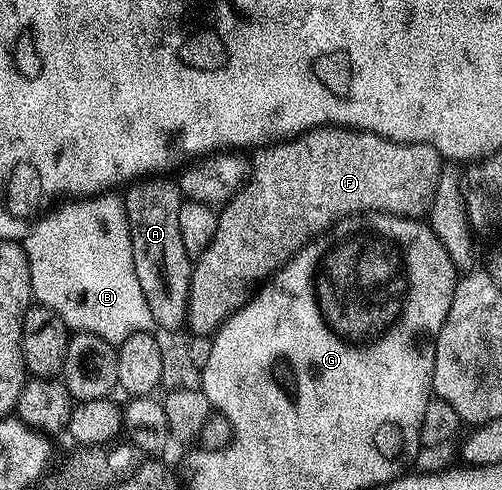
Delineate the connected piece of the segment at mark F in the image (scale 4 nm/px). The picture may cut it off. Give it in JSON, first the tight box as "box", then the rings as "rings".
{"box":[184,125,444,337],"rings":[[[321,125],[318,129],[309,129],[306,133],[300,133],[298,136],[291,137],[285,141],[275,141],[269,145],[261,146],[255,153],[258,154],[254,158],[251,156],[248,161],[248,180],[225,205],[221,206],[214,237],[204,247],[202,253],[198,254],[192,261],[184,325],[186,329],[187,327],[191,329],[190,333],[195,337],[210,337],[217,333],[219,327],[225,323],[227,317],[231,313],[235,313],[240,306],[246,303],[255,286],[265,282],[276,270],[287,265],[308,242],[313,241],[315,237],[325,233],[333,222],[356,213],[365,213],[367,211],[394,213],[398,217],[425,218],[432,207],[432,195],[436,195],[436,179],[440,177],[440,171],[444,164],[444,158],[426,143],[388,141],[386,138],[375,133],[365,133],[362,129],[348,129],[345,125]]]}

